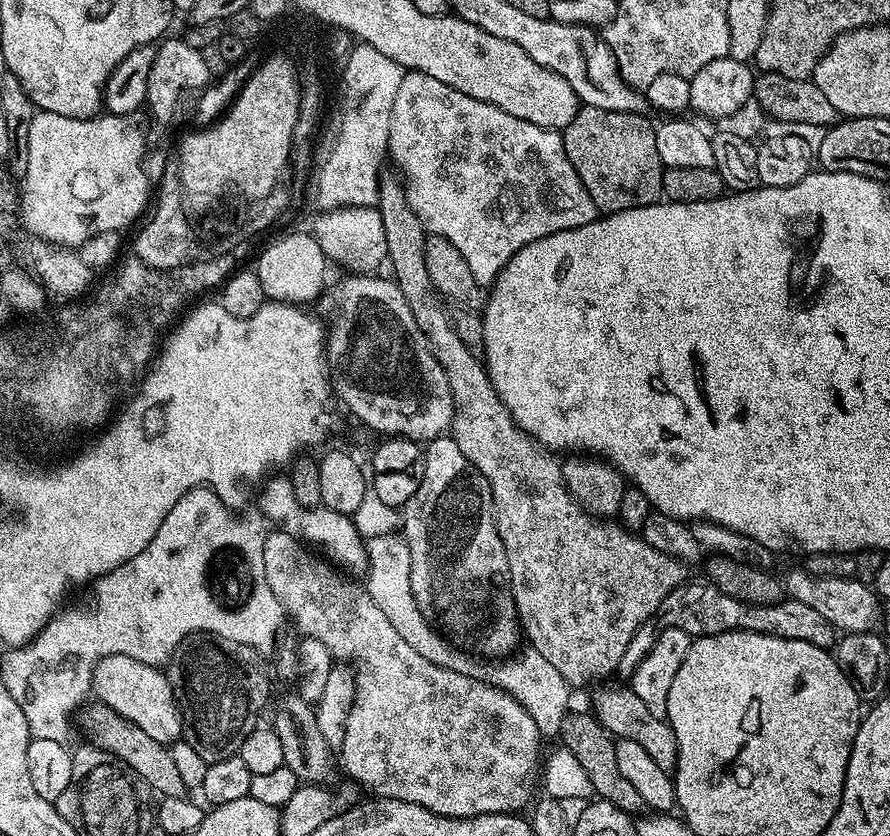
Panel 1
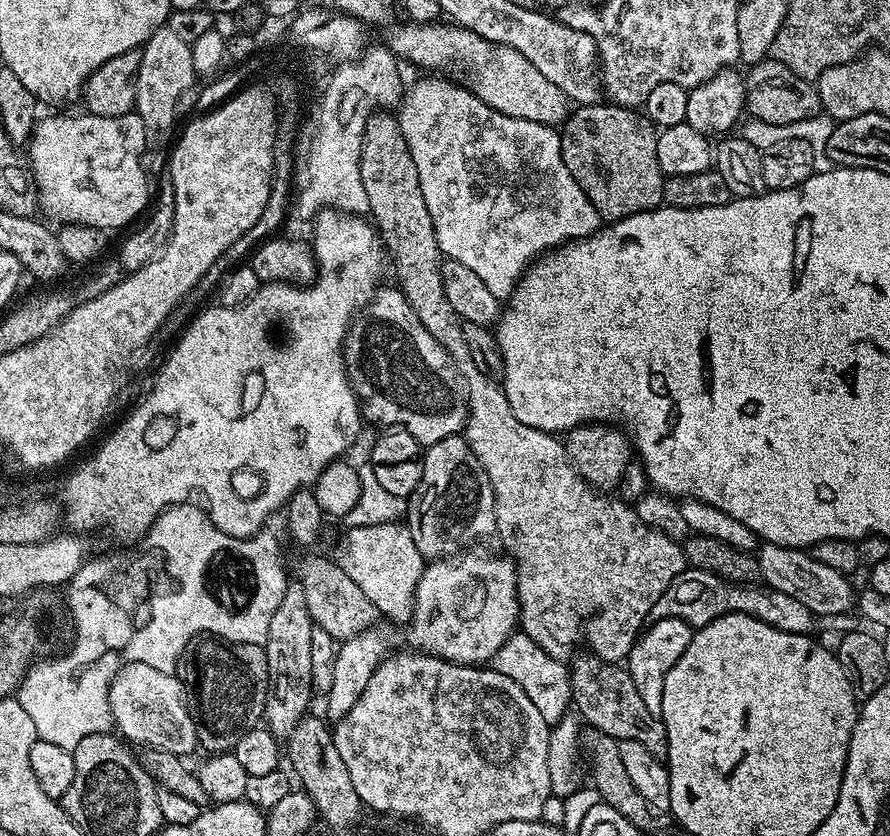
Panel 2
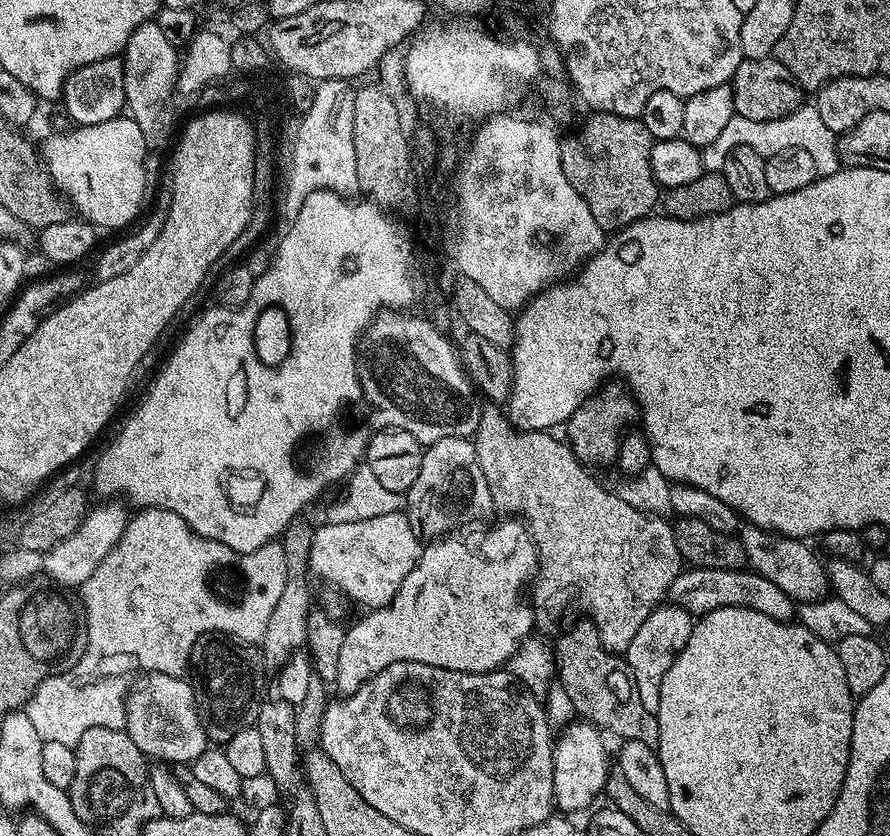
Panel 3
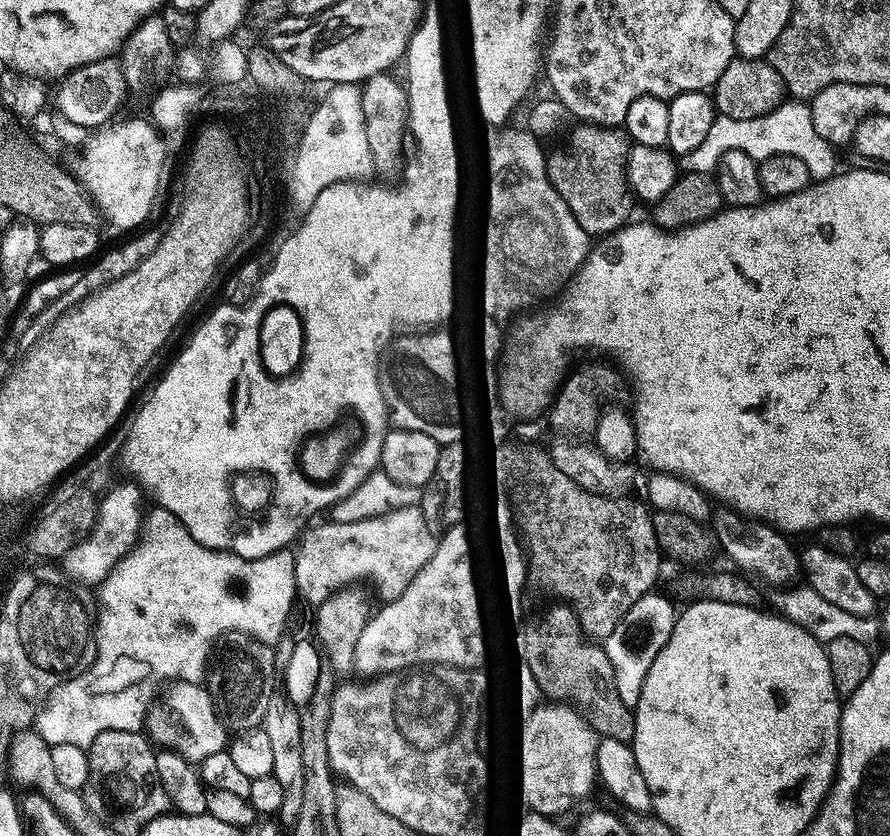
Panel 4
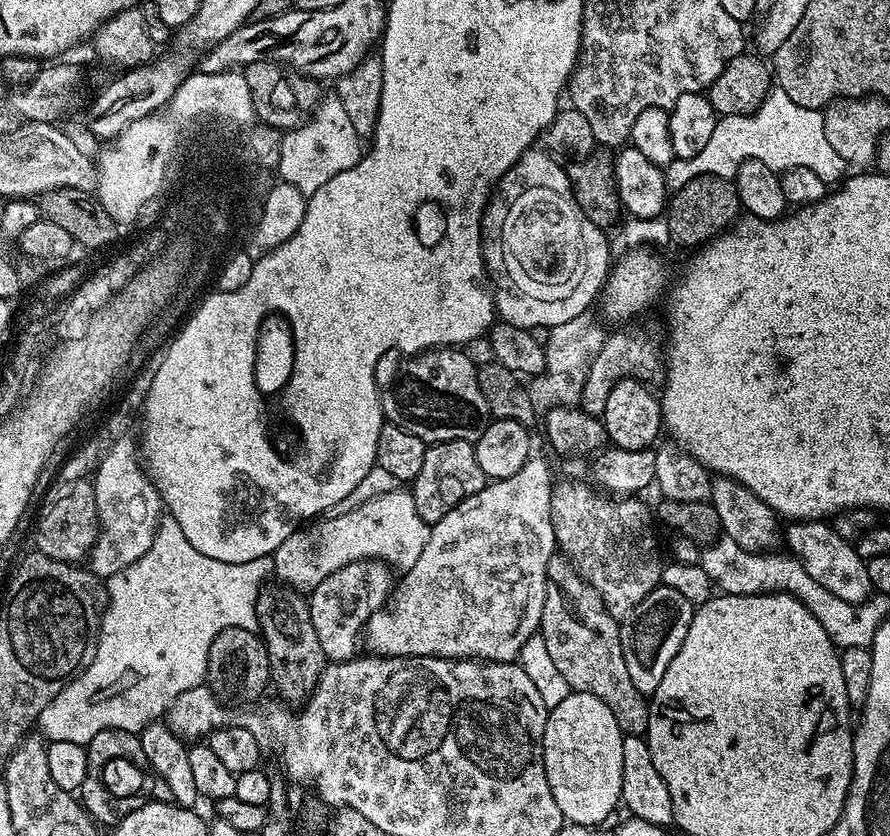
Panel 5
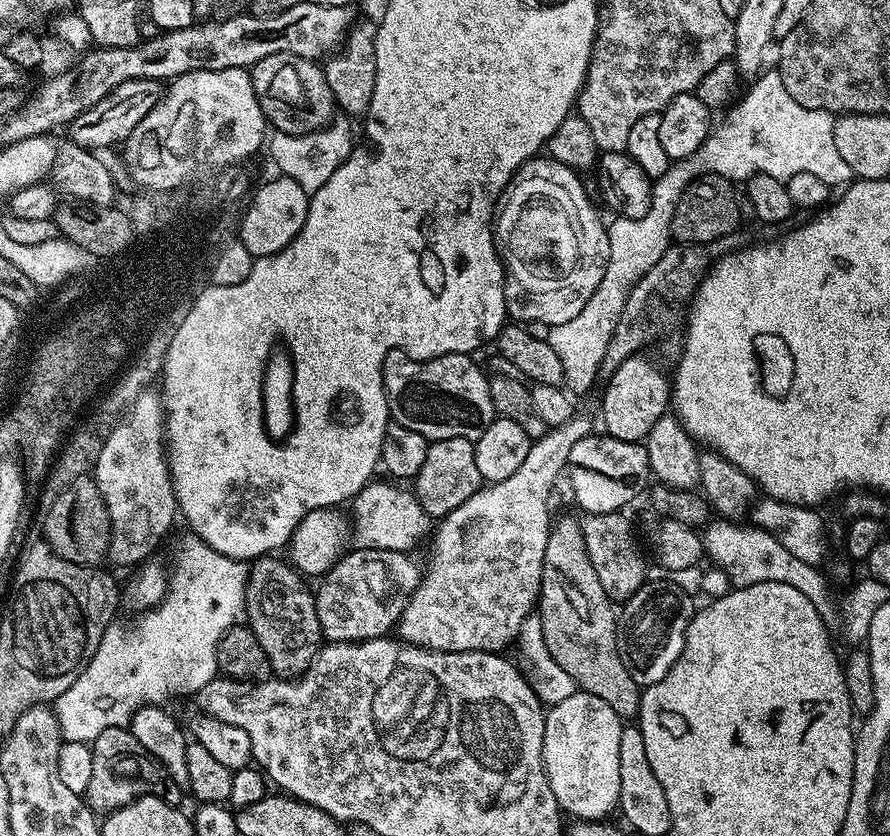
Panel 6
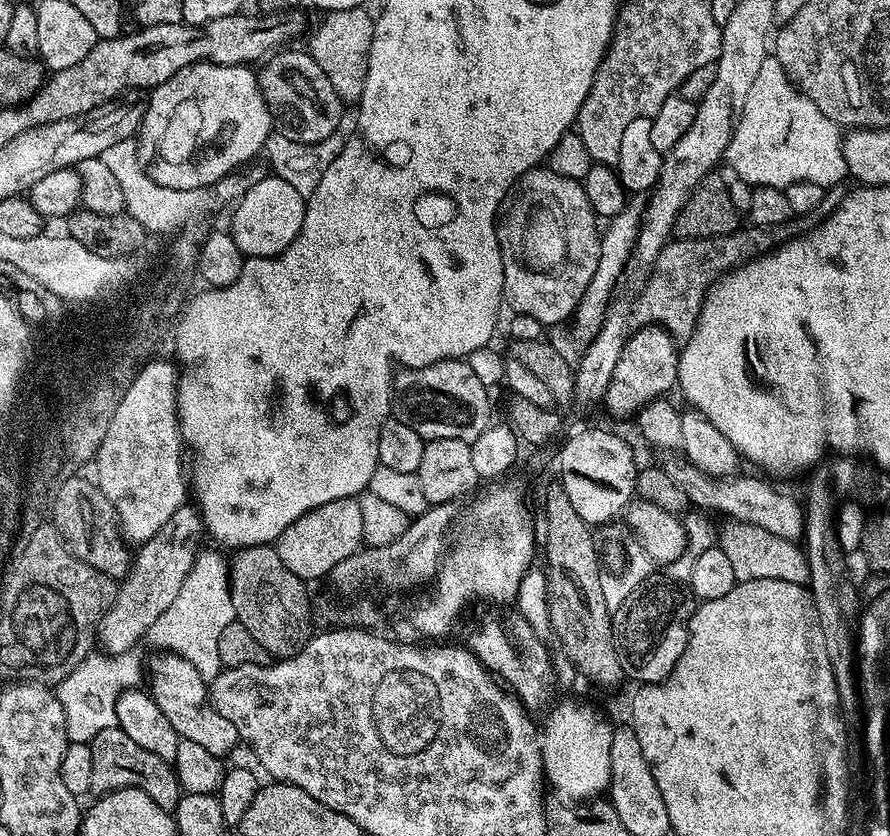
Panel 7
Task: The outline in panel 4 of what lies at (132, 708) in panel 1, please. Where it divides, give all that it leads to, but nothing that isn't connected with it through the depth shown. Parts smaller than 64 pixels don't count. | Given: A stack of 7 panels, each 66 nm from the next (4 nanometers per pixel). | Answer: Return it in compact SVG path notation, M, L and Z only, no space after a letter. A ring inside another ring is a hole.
M173 683L164 697L157 699L148 709L146 732L157 745L177 752L187 760L199 762L210 754L218 754L222 750L220 739L226 733L226 725L220 719L216 704L203 683Z

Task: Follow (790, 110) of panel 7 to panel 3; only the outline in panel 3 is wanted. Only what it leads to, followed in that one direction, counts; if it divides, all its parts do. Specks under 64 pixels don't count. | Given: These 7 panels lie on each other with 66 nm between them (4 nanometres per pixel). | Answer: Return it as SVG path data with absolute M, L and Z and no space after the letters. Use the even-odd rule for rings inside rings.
M815 106L795 108L793 112L789 112L786 116L780 116L777 120L733 119L731 124L725 125L724 129L720 131L720 137L714 144L716 148L725 147L724 149L729 146L745 144L765 158L787 148L801 148L806 154L810 154L820 176L834 174L841 167L840 157L836 154L836 141L833 133L829 132L824 125Z

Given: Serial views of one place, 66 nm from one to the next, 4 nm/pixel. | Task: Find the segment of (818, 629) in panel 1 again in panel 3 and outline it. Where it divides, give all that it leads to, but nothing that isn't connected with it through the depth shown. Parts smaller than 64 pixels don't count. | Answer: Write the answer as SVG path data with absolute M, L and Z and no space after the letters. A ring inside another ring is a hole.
M694 568L681 571L668 588L667 599L675 607L684 608L690 614L703 614L718 608L749 608L766 614L766 618L791 621L794 616L794 601L770 578L762 578L757 572L740 568Z

